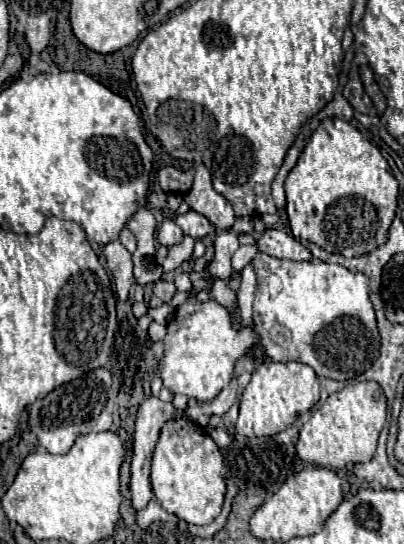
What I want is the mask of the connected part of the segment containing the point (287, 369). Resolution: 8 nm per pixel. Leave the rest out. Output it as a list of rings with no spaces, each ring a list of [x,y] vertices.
[[[288,361],[288,363],[262,363],[254,373],[250,383],[246,385],[240,397],[240,415],[236,421],[236,433],[246,437],[262,437],[262,435],[276,435],[290,427],[300,413],[306,413],[314,403],[320,399],[318,379],[312,367]]]

